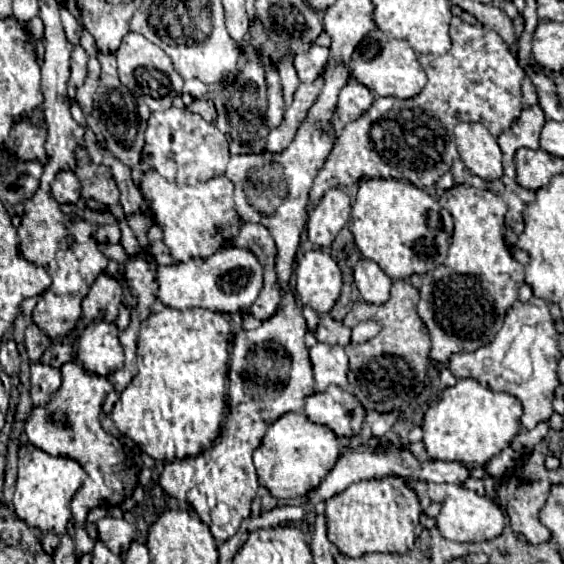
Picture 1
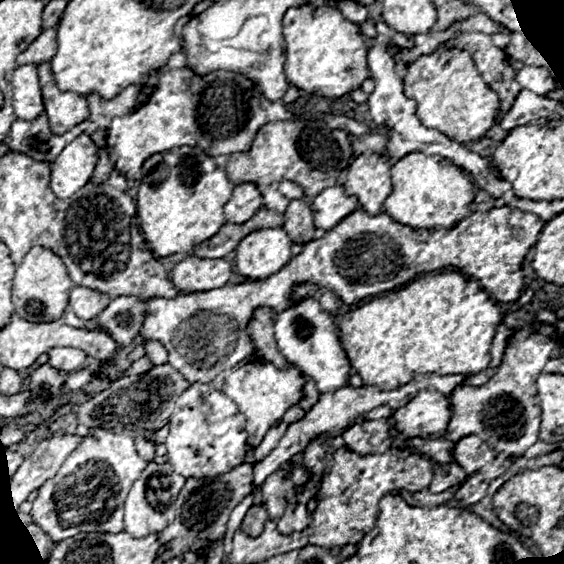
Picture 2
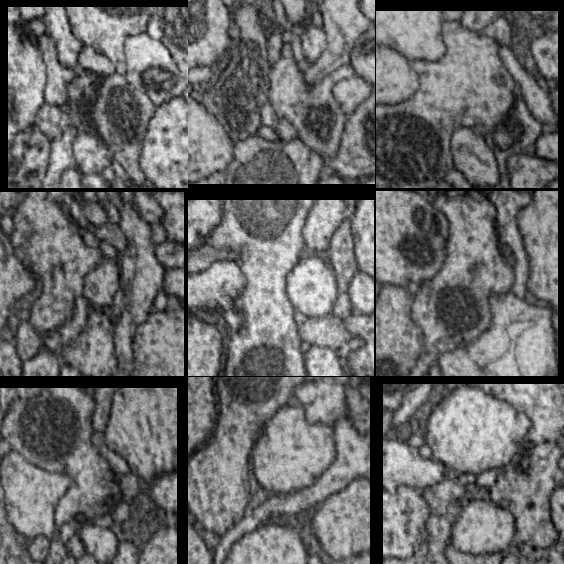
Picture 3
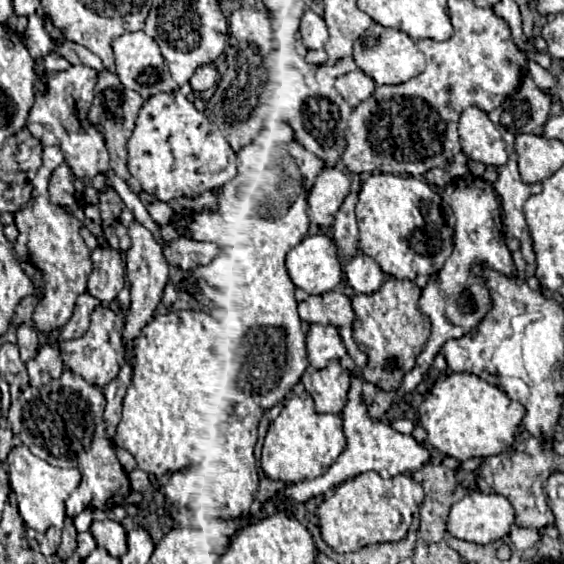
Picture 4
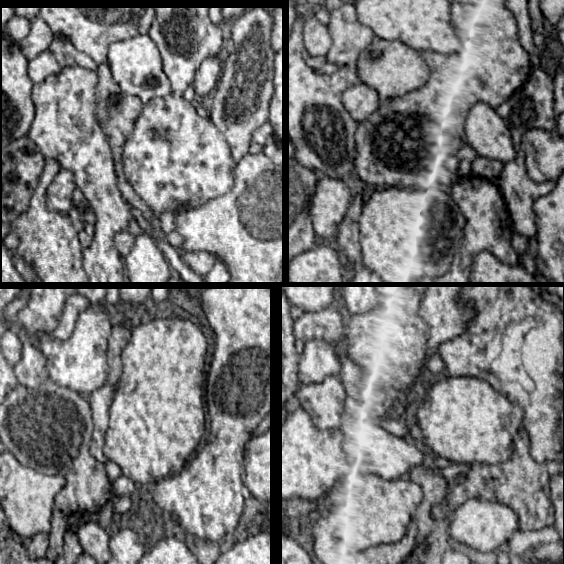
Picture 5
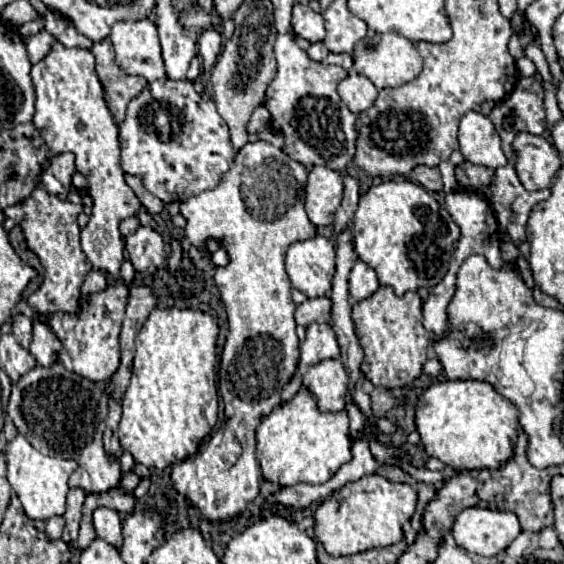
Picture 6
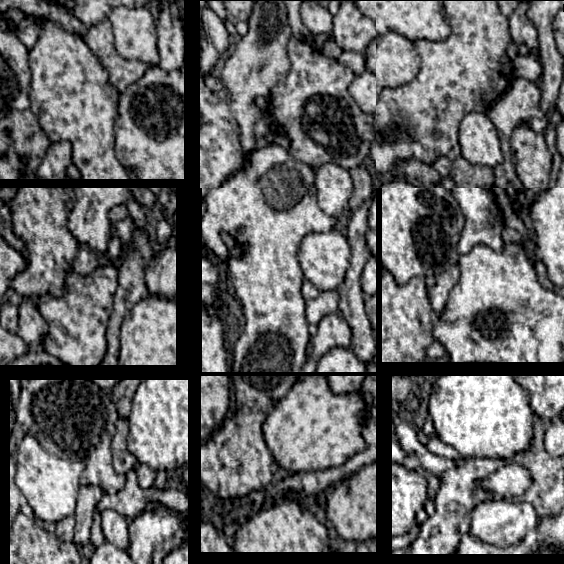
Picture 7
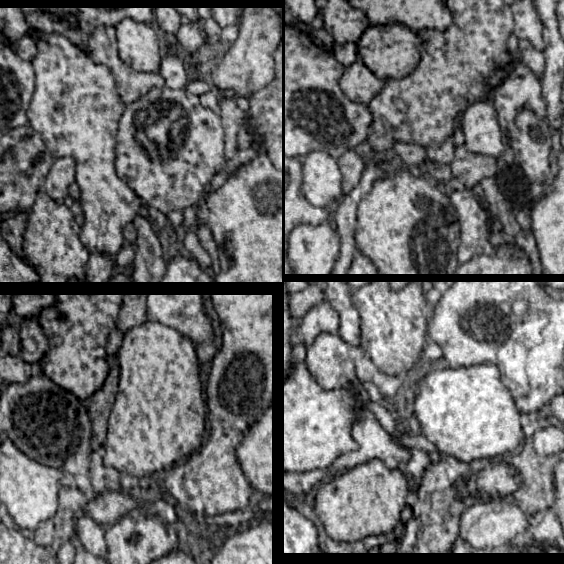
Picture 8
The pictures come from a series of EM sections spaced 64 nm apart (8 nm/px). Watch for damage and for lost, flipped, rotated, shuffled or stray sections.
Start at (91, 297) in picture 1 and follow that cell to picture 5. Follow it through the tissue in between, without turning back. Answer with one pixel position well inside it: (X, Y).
(66, 128)

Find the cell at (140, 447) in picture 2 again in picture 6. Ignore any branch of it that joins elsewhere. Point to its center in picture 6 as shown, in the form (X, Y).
(210, 44)

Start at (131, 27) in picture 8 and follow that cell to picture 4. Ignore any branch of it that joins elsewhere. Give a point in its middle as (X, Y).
(139, 62)

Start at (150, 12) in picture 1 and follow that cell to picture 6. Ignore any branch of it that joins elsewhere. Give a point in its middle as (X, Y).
(179, 25)

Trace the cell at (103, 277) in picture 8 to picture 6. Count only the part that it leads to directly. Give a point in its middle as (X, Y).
(96, 281)

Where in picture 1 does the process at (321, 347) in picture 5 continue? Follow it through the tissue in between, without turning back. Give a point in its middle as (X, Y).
(331, 363)

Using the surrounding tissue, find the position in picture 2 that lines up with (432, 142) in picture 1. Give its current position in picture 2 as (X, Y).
(89, 212)

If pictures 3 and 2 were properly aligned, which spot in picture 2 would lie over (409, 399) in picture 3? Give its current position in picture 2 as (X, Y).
(325, 124)

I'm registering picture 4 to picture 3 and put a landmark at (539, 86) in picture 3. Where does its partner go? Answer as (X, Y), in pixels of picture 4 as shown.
(547, 68)

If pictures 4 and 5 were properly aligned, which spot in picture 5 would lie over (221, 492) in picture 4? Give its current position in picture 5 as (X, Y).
(208, 514)

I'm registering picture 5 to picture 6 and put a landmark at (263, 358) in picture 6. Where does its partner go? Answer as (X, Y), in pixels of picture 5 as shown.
(249, 373)

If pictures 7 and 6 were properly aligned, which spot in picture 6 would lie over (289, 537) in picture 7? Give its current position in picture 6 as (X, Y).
(276, 550)

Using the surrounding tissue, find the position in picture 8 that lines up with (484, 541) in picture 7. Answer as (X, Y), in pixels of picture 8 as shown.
(471, 541)

